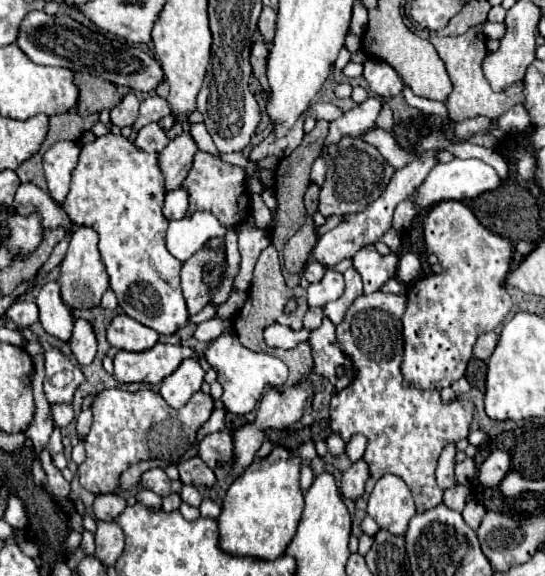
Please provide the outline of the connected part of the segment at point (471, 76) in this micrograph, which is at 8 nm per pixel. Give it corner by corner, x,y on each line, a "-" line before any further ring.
482,25
470,27
464,35
458,35
458,37
438,37
436,33
430,33
424,29
424,39
426,37
436,47
440,59
446,63
446,71
454,85
454,91
446,99
446,105
450,109
448,121
462,121
462,119
476,117
476,115
486,115
490,119
498,119
502,113
506,113
516,103
524,103
522,81
512,83
506,91
500,91
500,93
496,93
490,87
490,83
486,83
486,77
482,71
482,61
484,61
488,49
486,49
486,37
482,35

